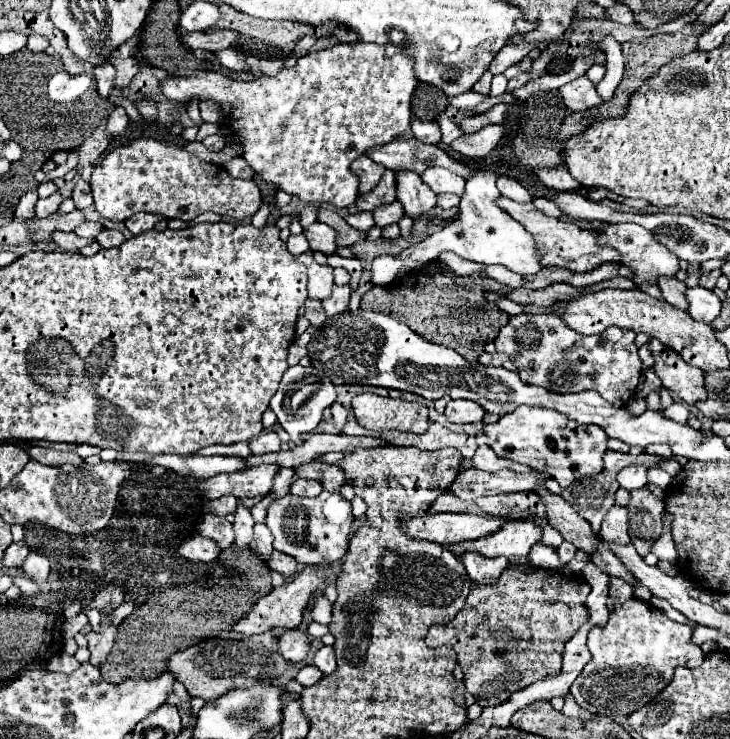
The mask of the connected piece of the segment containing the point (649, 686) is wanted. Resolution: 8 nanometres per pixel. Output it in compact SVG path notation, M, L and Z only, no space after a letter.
M630 598L624 606L610 612L604 628L594 628L588 634L588 648L592 652L590 664L570 688L576 704L592 714L628 716L640 706L648 704L674 678L678 666L694 668L702 664L704 652L692 642L692 628L670 620L650 602Z

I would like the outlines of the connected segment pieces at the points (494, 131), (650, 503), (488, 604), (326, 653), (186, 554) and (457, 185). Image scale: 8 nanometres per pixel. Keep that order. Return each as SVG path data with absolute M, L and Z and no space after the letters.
M490 124L482 130L478 130L476 134L464 134L458 140L452 142L454 152L474 160L474 158L484 158L488 156L500 142L502 138L502 126L498 124Z
M646 488L632 492L628 504L628 534L640 556L646 556L662 532L664 504Z
M506 568L494 584L472 584L466 604L458 616L448 624L432 626L426 644L430 648L450 644L456 652L458 666L464 672L466 690L478 700L480 706L498 706L500 702L506 702L512 692L522 690L544 676L558 674L564 644L576 634L578 626L588 620L588 610L584 606L588 594L590 586L586 580L568 578L558 570Z
M322 646L322 648L314 654L314 666L316 666L322 674L326 674L326 676L334 674L334 670L336 670L334 648L332 648L332 646Z
M190 536L188 540L184 540L182 544L178 544L178 554L190 562L214 562L220 554L218 546L210 540L210 538L204 538L204 536Z
M432 166L430 170L424 170L420 174L422 182L426 182L436 194L444 194L444 192L450 192L450 194L458 194L462 196L464 192L464 184L466 180L458 174L454 174L452 170L446 170L446 168L440 168L440 166Z

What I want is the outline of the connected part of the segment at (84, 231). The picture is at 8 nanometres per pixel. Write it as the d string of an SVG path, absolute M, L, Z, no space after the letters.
M82 222L82 224L74 230L74 234L76 234L76 236L84 236L84 238L96 238L100 230L102 230L102 224L98 224L98 222Z

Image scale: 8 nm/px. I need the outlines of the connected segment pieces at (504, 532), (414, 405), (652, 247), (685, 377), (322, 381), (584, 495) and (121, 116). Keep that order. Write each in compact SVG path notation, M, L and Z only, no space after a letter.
M514 520L506 522L502 530L496 530L486 538L452 544L450 550L454 554L478 550L486 556L526 556L530 548L538 542L538 538L542 538L542 528L538 524L534 524L532 520Z
M364 392L354 396L352 410L358 424L368 430L400 430L414 434L424 434L428 430L428 410L418 402L382 398Z
M610 224L606 230L598 232L598 242L604 246L612 246L620 252L622 264L628 266L636 274L636 278L634 278L636 284L644 282L644 280L656 282L658 276L674 276L676 270L680 268L676 254L672 254L666 246L656 242L654 236L638 224Z
M656 338L648 340L648 348L654 356L654 372L662 380L664 388L678 394L688 404L696 404L706 398L702 370L686 364L676 352L664 348Z
M296 364L284 372L280 388L270 400L270 410L278 416L278 424L292 438L300 438L302 434L308 434L318 426L318 422L322 420L322 412L328 406L332 406L334 400L336 400L336 392L334 392L334 384L330 382L330 378L320 378L318 370L314 366L304 368L304 366Z
M606 450L602 472L596 474L596 476L588 476L588 478L580 478L580 480L572 482L570 488L566 488L564 492L560 492L560 496L562 496L566 502L570 502L570 504L576 506L578 514L580 514L584 520L590 522L590 526L592 526L592 530L594 530L594 536L598 538L598 536L600 536L600 534L598 534L598 530L600 530L600 522L602 522L604 514L614 506L614 494L616 494L616 490L620 488L618 482L616 482L616 474L618 474L624 466L630 466L630 464L644 464L646 468L654 468L654 466L660 464L660 460L662 460L660 456L652 456L652 454L632 456L632 454L622 454L622 452Z
M116 106L112 110L112 114L108 116L108 126L106 128L108 128L108 132L112 136L118 136L118 134L122 134L126 130L126 126L128 126L128 116L126 116L122 106Z

